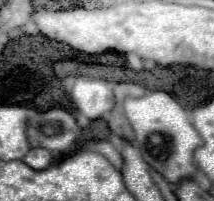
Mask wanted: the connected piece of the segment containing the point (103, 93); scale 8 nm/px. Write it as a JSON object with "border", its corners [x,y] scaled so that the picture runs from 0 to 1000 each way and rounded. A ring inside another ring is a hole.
{"border":[[[360,383],[341,413],[332,493],[369,542],[369,562],[407,572],[416,592],[463,592],[537,522],[519,423],[481,393],[435,393],[435,383]]]}

